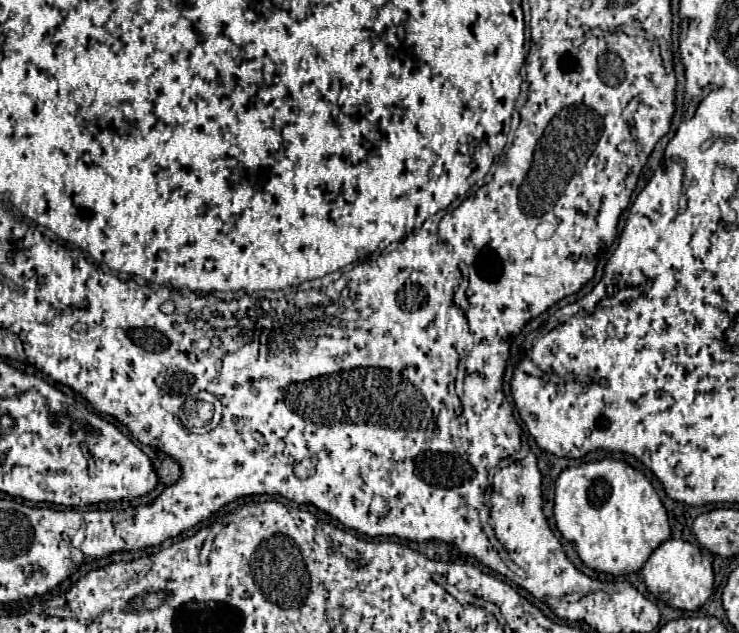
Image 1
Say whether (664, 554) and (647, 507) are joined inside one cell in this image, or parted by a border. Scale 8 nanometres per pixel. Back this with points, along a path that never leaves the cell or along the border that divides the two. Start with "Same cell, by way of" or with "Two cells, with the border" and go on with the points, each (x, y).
Two cells, with the border (639, 573), (648, 561), (648, 558), (650, 558), (650, 554), (662, 542), (669, 540), (671, 537)

